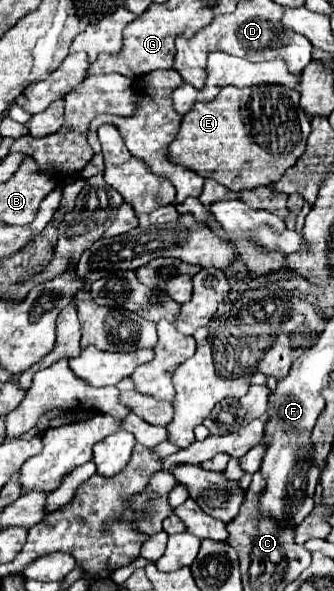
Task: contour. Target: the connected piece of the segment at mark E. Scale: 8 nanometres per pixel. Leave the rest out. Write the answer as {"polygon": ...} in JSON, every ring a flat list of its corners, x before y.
{"polygon":[[255,85,247,89,223,87,213,101,197,101,191,111,183,115,181,129,169,145,169,159,175,165,189,167,203,179,215,179,231,191,251,189,257,185,271,185,303,155,311,131,307,115,299,107,299,93,295,89,277,85]]}

